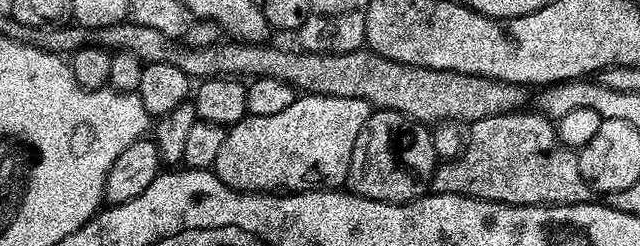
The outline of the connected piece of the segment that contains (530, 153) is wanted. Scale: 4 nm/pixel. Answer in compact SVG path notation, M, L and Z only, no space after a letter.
M530 110L480 118L469 125L461 153L435 167L429 191L519 206L591 203L592 191L580 174L575 149L562 145L565 143L550 117L537 110L526 111Z

